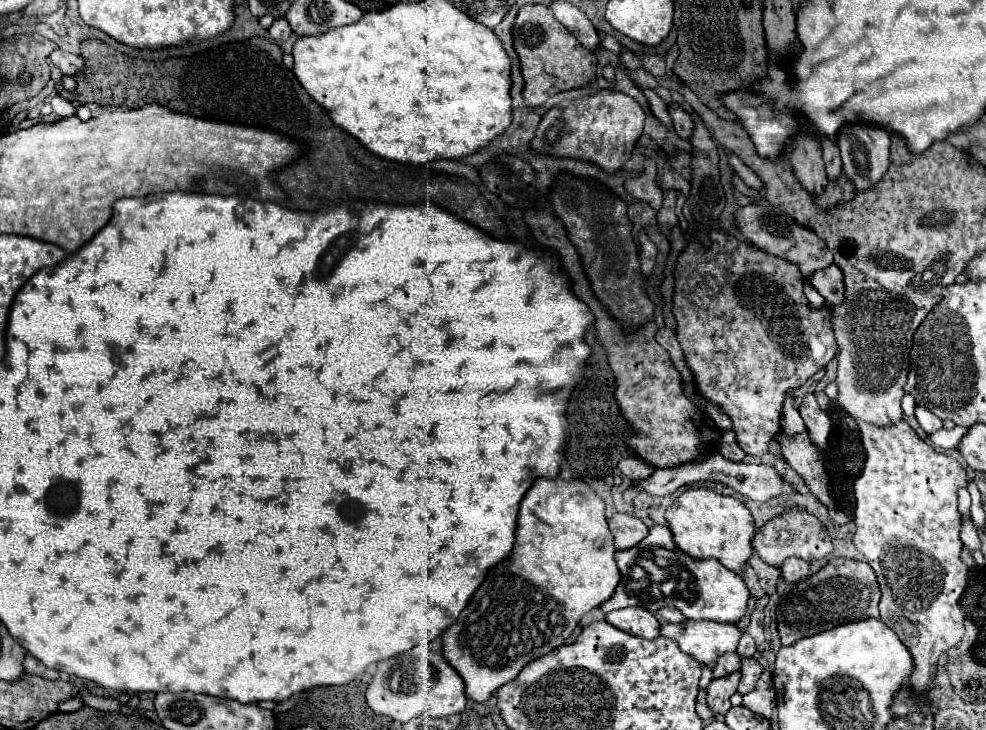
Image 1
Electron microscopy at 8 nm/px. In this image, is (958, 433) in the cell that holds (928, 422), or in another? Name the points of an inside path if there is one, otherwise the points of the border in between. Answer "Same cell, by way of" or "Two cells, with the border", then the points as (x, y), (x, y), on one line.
Two cells, with the border (928, 435), (933, 434), (938, 430), (941, 430), (943, 427)

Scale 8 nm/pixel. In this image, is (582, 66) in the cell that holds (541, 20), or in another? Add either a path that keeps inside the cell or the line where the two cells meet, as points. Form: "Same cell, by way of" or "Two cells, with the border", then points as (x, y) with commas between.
Same cell, by way of (552, 49)

